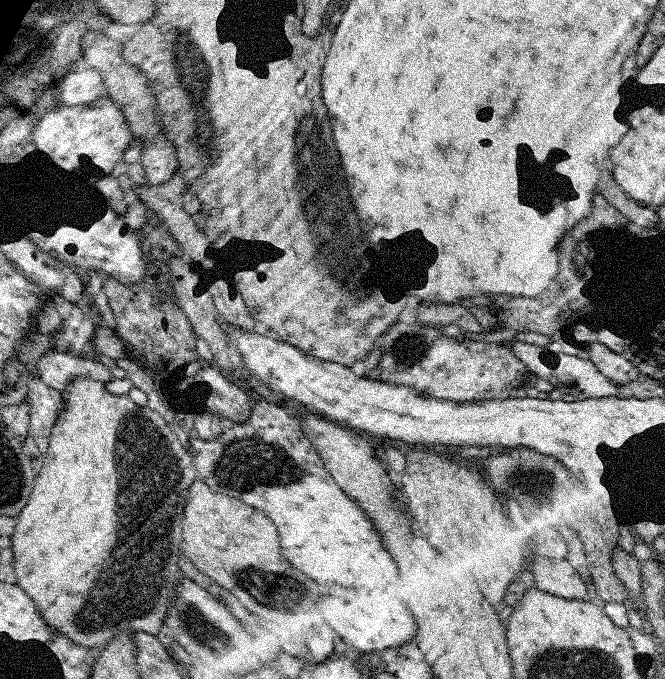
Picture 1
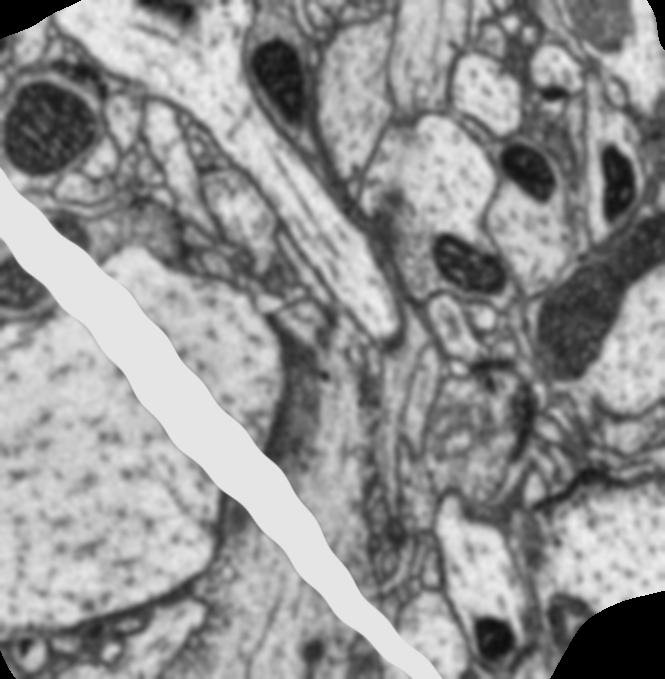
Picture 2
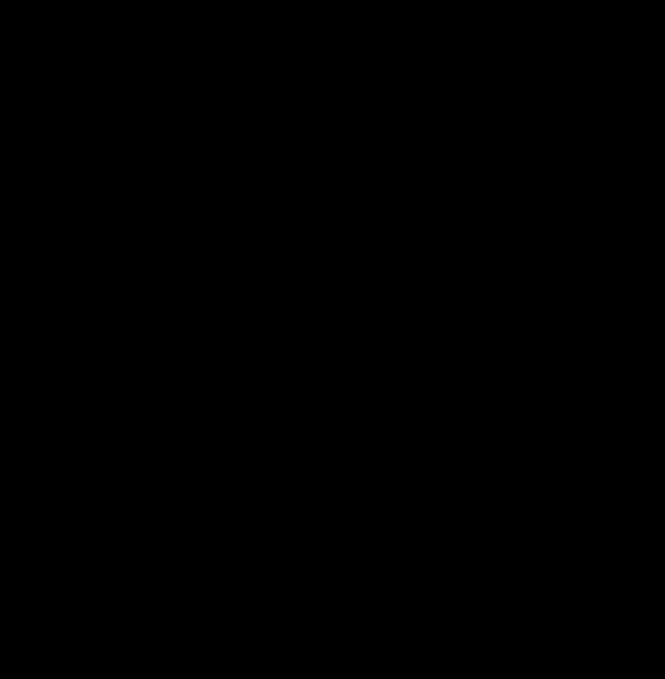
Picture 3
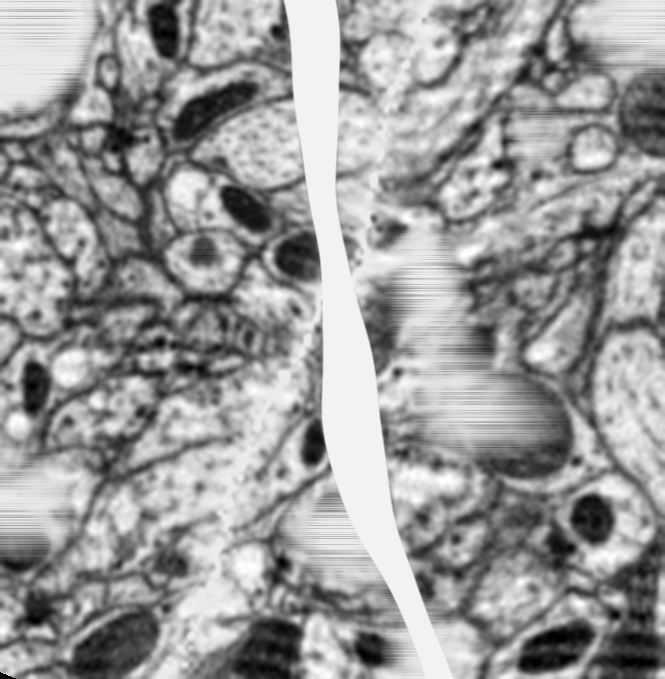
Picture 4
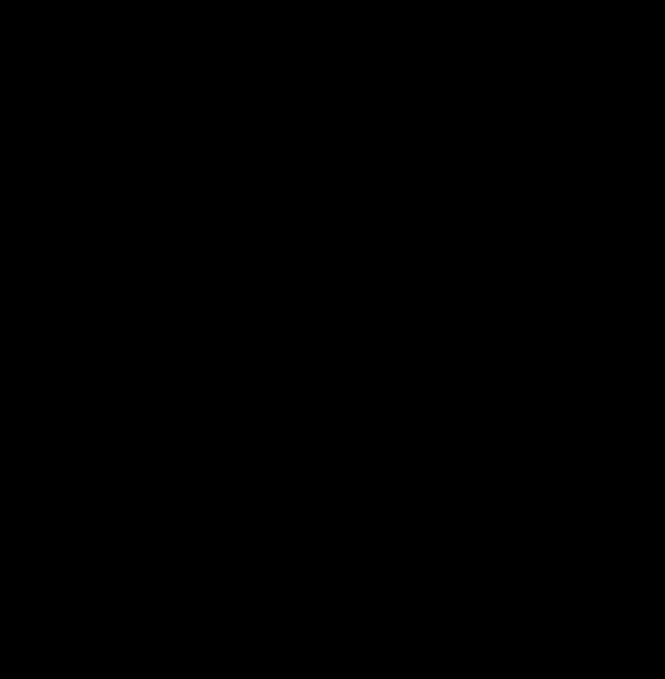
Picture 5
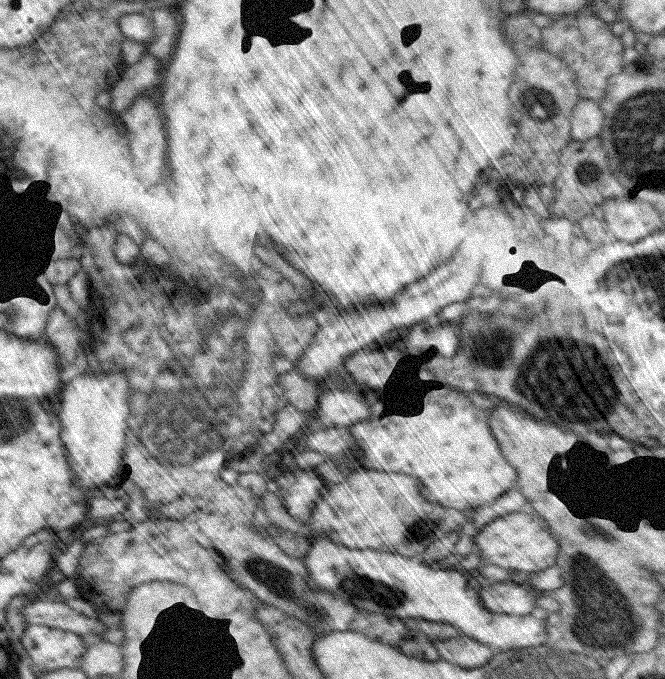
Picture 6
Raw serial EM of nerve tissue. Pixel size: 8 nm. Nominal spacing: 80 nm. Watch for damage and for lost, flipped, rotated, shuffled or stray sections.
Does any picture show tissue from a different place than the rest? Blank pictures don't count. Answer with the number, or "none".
4

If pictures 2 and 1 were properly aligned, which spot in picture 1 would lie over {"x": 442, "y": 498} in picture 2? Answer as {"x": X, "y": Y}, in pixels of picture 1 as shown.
{"x": 134, "y": 254}

